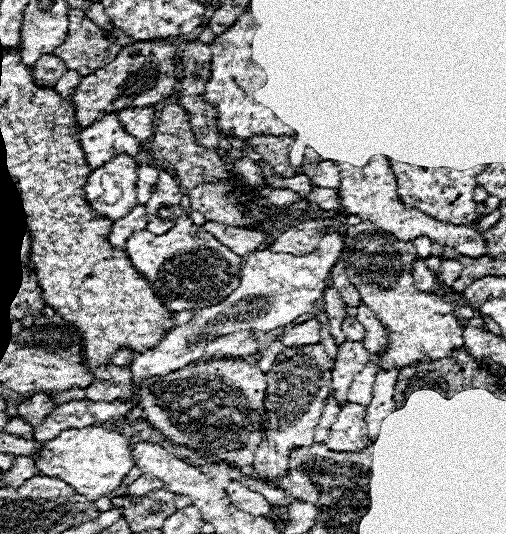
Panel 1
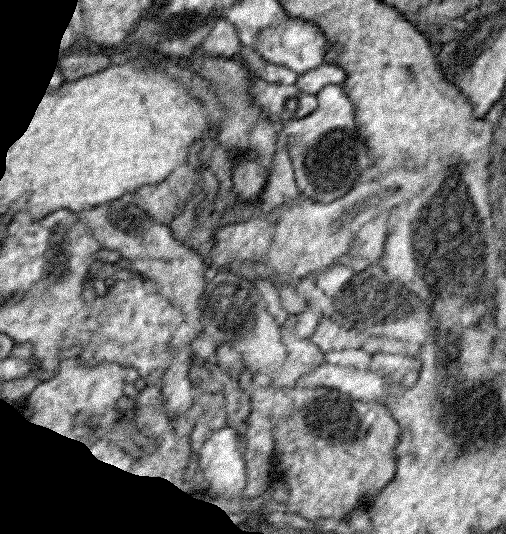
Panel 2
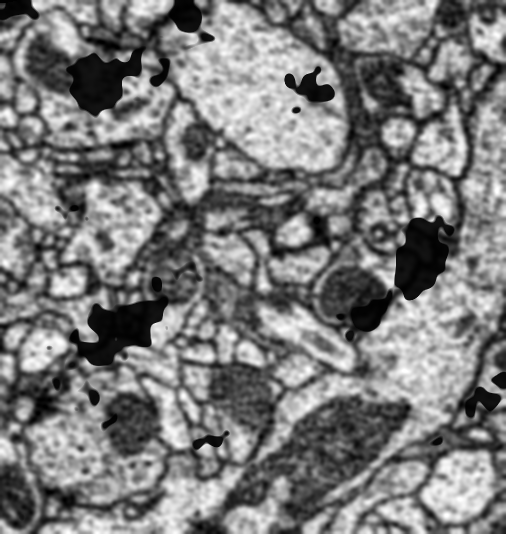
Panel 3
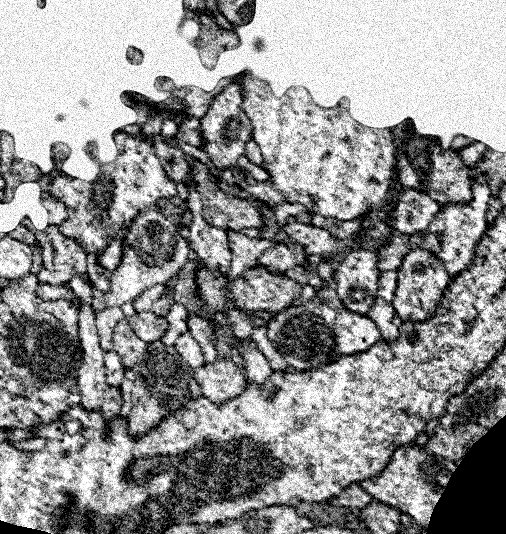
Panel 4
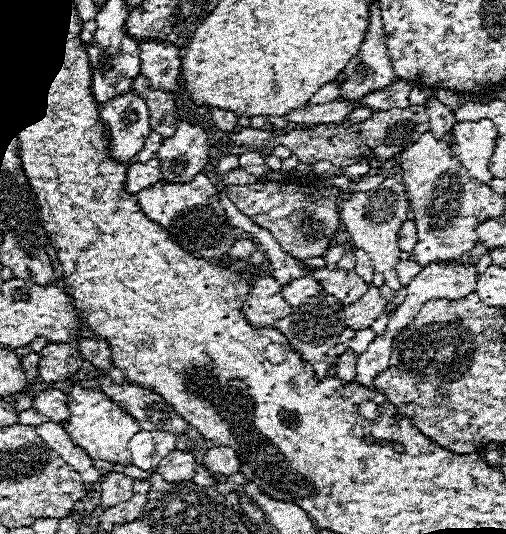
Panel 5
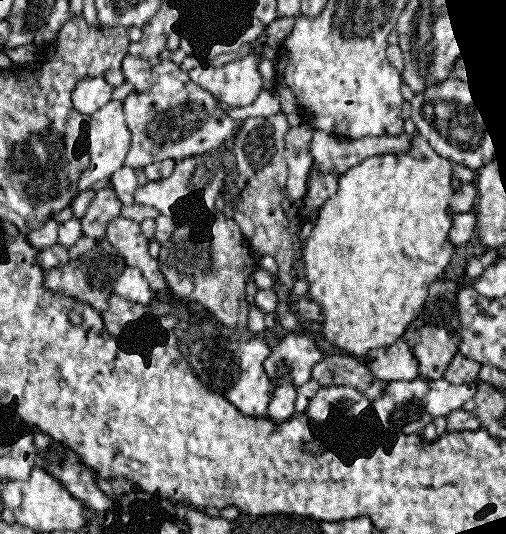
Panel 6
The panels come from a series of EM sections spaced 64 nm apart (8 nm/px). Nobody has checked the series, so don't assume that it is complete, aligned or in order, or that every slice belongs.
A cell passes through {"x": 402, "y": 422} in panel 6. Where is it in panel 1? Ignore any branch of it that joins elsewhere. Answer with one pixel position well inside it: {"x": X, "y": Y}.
{"x": 100, "y": 142}

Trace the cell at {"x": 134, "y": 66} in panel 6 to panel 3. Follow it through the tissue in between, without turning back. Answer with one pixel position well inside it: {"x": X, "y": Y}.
{"x": 73, "y": 281}

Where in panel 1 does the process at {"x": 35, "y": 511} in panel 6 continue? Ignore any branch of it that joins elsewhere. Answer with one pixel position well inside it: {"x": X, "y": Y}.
{"x": 91, "y": 459}

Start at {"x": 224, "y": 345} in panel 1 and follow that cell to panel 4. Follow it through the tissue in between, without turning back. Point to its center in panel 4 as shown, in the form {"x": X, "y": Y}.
{"x": 222, "y": 381}

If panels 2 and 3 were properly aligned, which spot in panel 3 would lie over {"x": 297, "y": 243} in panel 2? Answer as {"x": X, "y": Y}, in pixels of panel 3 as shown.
{"x": 262, "y": 307}

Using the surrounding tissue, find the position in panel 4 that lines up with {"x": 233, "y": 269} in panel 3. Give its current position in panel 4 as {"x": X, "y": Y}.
{"x": 210, "y": 266}

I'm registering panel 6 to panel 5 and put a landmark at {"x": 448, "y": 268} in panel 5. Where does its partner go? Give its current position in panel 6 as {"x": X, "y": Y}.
{"x": 118, "y": 133}

